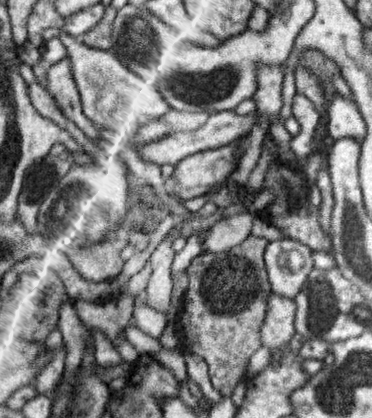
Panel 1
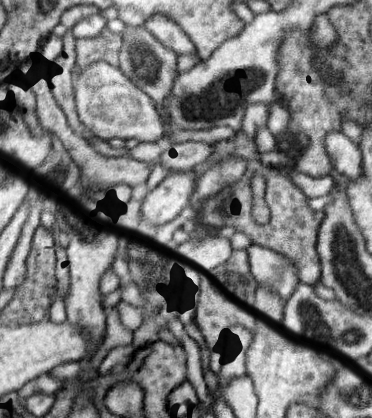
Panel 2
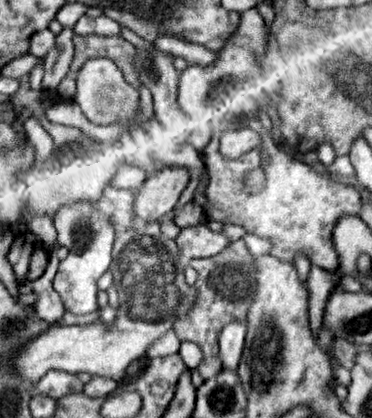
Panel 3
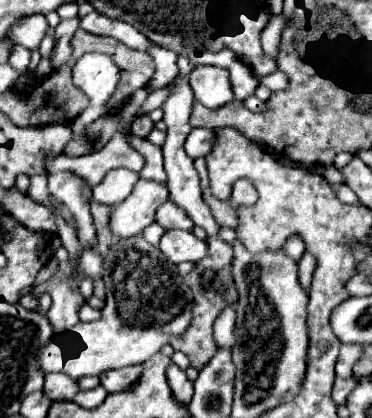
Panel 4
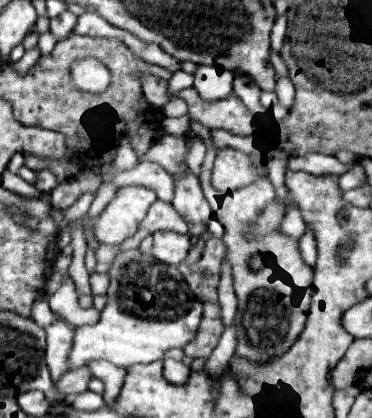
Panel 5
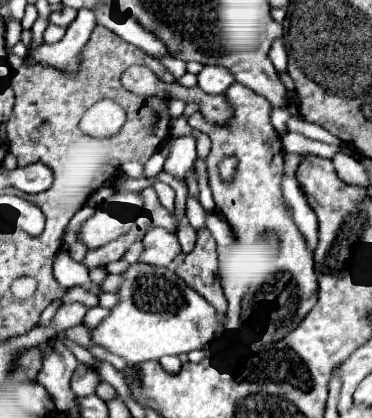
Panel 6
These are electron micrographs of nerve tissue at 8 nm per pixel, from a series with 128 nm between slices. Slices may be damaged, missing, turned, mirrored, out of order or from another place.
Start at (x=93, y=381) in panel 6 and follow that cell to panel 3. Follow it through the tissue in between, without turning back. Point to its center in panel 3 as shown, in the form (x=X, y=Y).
(x=57, y=384)

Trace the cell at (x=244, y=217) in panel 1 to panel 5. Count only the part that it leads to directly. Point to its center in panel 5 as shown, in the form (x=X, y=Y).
(x=170, y=248)

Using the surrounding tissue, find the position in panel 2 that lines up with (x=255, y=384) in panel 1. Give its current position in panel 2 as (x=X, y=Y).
(x=262, y=371)

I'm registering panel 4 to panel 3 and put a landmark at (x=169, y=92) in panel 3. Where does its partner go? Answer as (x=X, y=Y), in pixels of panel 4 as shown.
(x=175, y=88)

